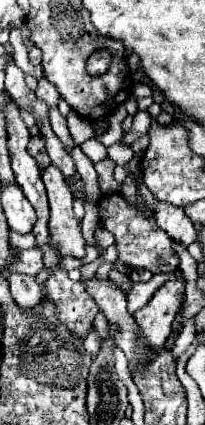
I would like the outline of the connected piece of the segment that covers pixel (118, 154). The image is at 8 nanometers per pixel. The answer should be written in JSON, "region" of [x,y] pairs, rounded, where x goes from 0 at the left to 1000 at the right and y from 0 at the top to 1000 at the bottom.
{"region":[[[576,334],[576,339],[556,339],[556,344],[527,348],[527,372],[546,372],[546,376],[576,381],[576,386],[595,386],[605,395],[615,395],[615,386],[634,381],[644,367],[654,367],[654,358],[644,358],[615,339],[595,339],[595,334]]]}

